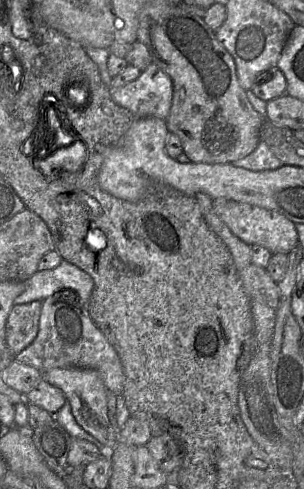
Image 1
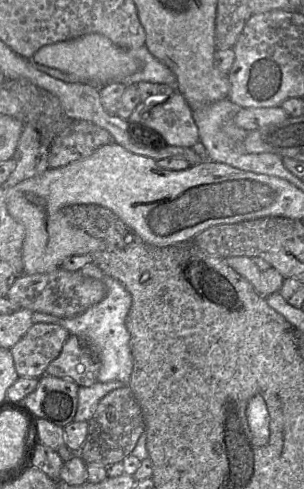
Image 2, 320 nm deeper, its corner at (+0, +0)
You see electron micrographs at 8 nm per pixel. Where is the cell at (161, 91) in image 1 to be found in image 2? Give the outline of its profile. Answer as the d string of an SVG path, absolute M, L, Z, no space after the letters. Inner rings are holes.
M175 90L173 94L164 102L140 102L130 115L128 121L131 123L132 128L134 126L135 132L136 129L138 131L142 129L146 132L151 133L152 137L154 137L154 139L150 139L146 142L146 137L140 134L136 135L138 137L138 140L143 140L145 142L135 142L144 146L161 148L169 145L192 148L194 144L199 141L199 132L197 125L192 117L192 109L186 102L184 96L178 90Z

